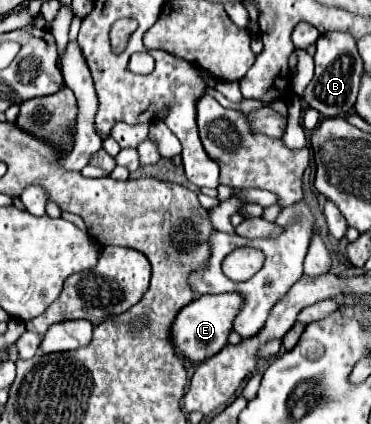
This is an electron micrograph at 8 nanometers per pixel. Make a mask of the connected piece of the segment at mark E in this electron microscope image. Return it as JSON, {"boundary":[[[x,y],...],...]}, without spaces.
{"boundary":[[[224,293],[224,295],[202,295],[188,303],[172,321],[172,347],[180,357],[190,361],[206,361],[218,351],[222,351],[228,343],[228,333],[232,329],[232,319],[240,311],[242,297],[238,293]]]}

